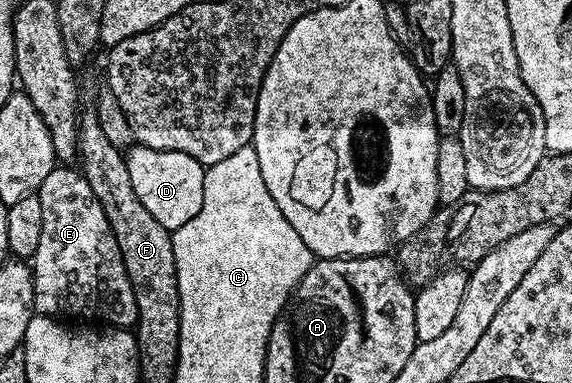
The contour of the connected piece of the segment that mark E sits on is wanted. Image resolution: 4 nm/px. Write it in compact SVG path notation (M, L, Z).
M57 165L50 172L50 176L46 176L46 180L42 180L38 197L42 204L42 237L38 239L38 252L30 259L32 268L32 305L35 313L40 316L64 316L60 314L69 314L72 320L96 320L92 318L101 318L101 323L107 324L112 328L132 328L136 325L136 301L134 300L134 292L130 280L126 276L126 268L122 264L122 252L118 252L118 240L114 240L114 232L110 228L110 220L106 220L106 212L102 212L102 204L98 204L98 200L94 196L94 192L90 188L90 184L85 180L83 173L79 169L73 170L67 165Z

